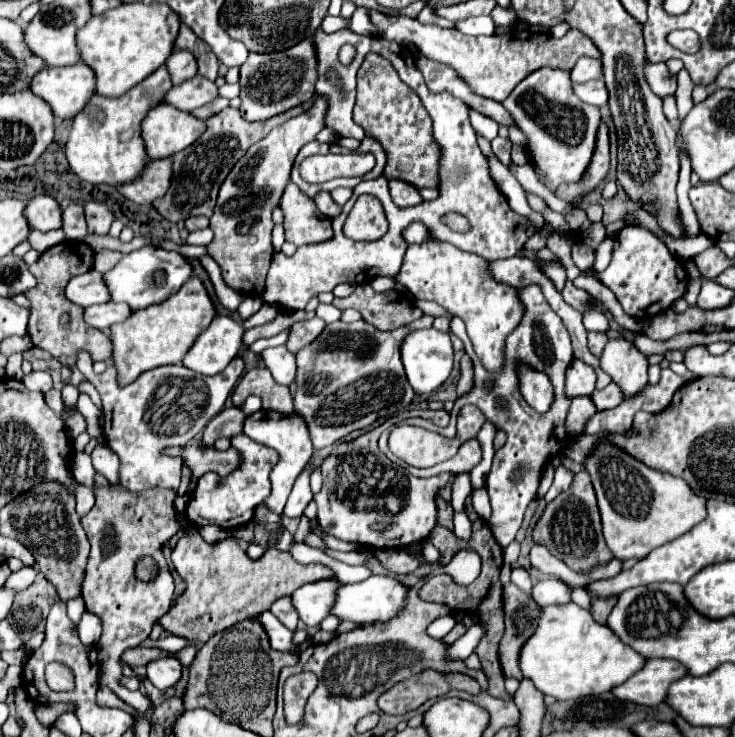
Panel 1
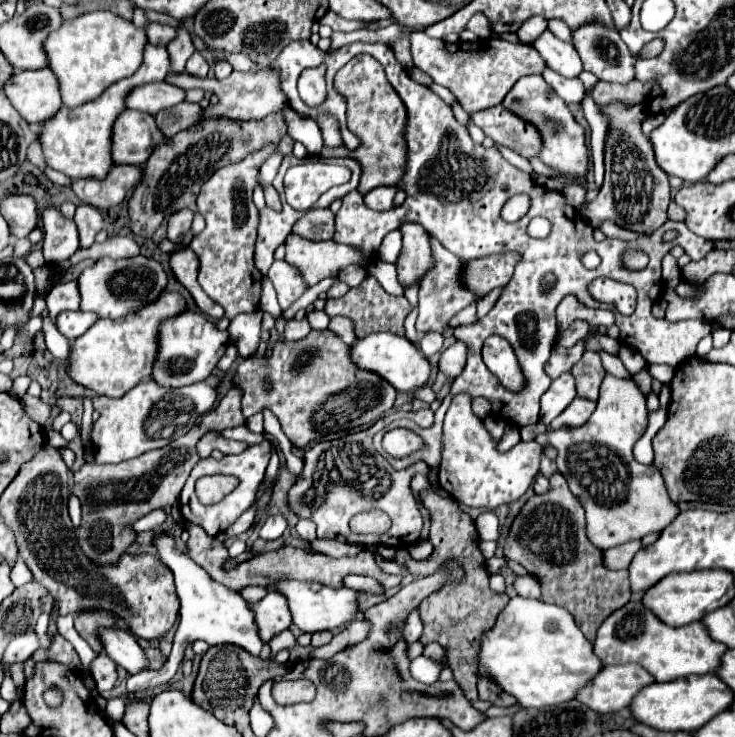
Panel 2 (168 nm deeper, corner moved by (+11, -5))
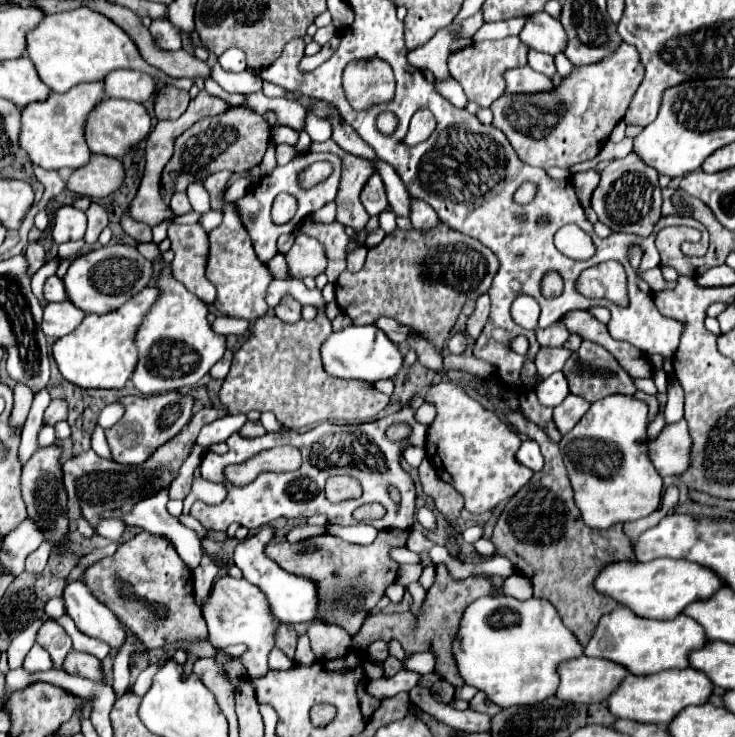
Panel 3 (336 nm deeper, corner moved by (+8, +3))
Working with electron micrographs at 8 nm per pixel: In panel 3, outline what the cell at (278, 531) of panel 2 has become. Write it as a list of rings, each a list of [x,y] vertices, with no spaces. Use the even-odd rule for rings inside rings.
[[[262,526],[262,528],[258,528],[258,532],[254,536],[240,542],[234,550],[234,564],[242,570],[242,574],[248,582],[256,584],[266,594],[272,614],[280,622],[284,622],[284,624],[312,622],[312,620],[316,620],[316,610],[318,610],[316,582],[312,582],[310,578],[304,578],[304,576],[288,574],[286,570],[280,570],[280,566],[276,566],[276,562],[272,562],[264,556],[264,546],[274,538],[274,532],[276,530],[272,526]]]

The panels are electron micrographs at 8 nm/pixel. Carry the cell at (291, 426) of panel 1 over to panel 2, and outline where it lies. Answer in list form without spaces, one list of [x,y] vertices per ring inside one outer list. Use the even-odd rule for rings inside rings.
[[[245,424],[235,426],[235,428],[225,428],[219,434],[221,434],[221,438],[227,438],[227,440],[243,440],[247,444],[257,444],[257,442],[263,440],[261,434],[253,434]]]

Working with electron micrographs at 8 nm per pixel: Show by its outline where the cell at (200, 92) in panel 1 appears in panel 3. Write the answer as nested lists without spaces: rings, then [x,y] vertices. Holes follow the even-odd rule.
[[[114,70],[104,78],[106,98],[122,98],[132,102],[146,102],[156,94],[154,80],[136,70]]]

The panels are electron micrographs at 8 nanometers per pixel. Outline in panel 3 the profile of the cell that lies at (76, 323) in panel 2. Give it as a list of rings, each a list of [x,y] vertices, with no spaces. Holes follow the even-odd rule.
[[[54,302],[48,304],[44,308],[44,322],[42,322],[42,330],[46,336],[58,340],[70,332],[74,332],[80,322],[84,320],[84,312],[76,310],[76,306],[72,306],[72,302]]]

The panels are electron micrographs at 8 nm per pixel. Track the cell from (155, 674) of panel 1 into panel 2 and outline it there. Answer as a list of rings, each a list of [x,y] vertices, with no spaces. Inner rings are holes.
[[[97,628],[97,638],[109,658],[123,666],[129,674],[137,674],[147,668],[145,652],[139,648],[137,638],[129,630],[119,628]]]

